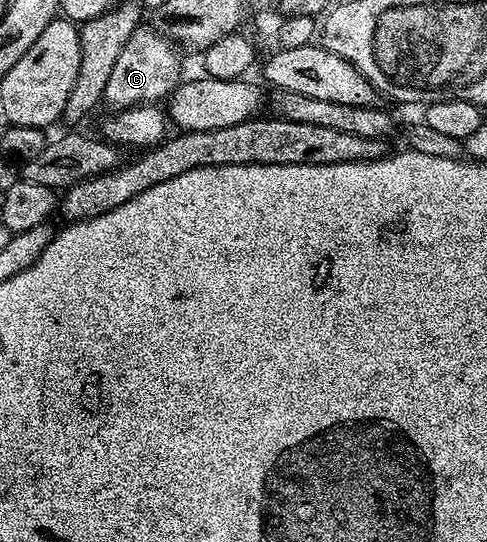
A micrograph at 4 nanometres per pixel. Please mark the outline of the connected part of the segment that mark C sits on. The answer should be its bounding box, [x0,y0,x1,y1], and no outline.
[103,26,181,110]

